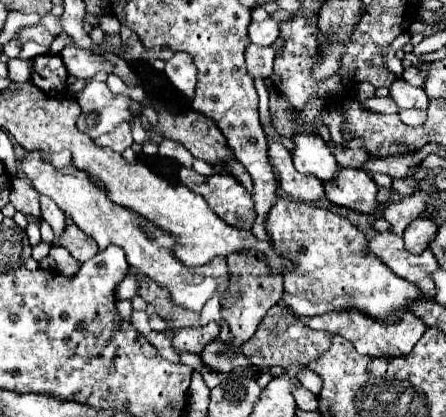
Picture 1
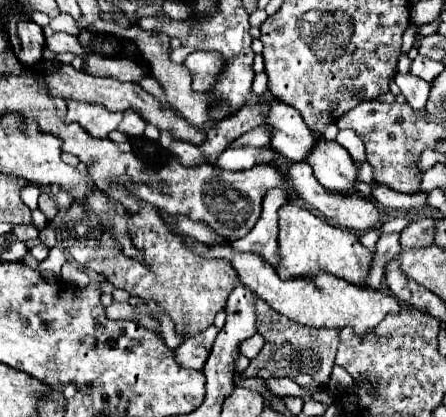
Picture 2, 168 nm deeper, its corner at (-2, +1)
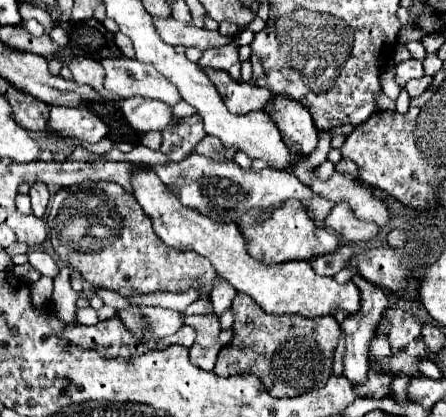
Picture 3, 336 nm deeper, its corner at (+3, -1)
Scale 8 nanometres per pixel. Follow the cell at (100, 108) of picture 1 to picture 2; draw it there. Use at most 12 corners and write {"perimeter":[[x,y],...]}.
{"perimeter":[[87,101],[67,103],[67,121],[103,139],[123,113]]}

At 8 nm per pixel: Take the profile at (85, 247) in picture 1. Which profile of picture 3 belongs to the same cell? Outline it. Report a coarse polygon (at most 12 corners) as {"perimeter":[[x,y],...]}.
{"perimeter":[[60,189],[58,257],[124,297],[212,289],[212,263],[162,243],[134,195]]}

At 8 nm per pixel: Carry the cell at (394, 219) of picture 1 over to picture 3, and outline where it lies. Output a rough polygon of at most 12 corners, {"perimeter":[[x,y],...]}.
{"perimeter":[[354,275],[362,293],[356,315],[340,323],[346,333],[344,377],[366,381],[368,343],[388,299],[380,287]]}

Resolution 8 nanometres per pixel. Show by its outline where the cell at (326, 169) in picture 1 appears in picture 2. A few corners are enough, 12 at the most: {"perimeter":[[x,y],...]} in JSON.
{"perimeter":[[279,99],[265,125],[271,149],[305,161],[317,143],[301,115]]}

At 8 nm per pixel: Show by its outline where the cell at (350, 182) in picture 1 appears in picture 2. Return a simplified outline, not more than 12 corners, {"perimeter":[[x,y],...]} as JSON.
{"perimeter":[[319,139],[307,159],[333,193],[357,191],[357,165],[335,141]]}

